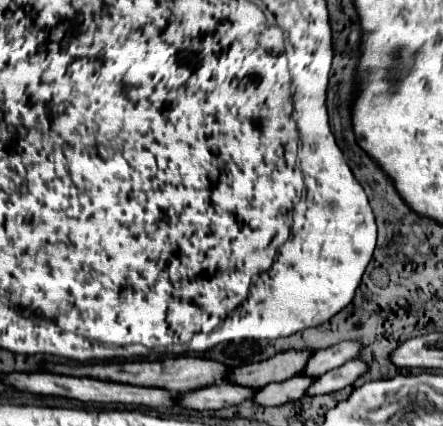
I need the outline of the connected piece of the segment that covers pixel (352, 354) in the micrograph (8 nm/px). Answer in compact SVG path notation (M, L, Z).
M340 342L326 350L316 350L308 358L308 362L300 374L308 376L308 378L318 378L318 376L326 374L328 370L334 370L334 368L342 366L344 362L356 358L358 352L360 350L356 348L356 344L348 344L348 342Z

